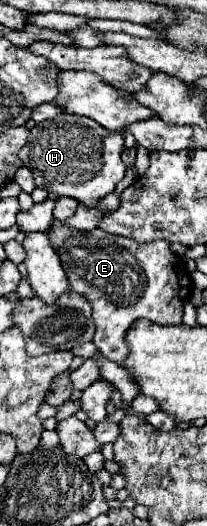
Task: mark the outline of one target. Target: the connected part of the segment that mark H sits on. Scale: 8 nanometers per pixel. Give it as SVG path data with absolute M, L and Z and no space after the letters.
M60 114L52 120L40 122L30 130L28 142L26 146L20 150L20 158L24 162L24 166L28 170L32 170L34 182L38 188L48 190L50 194L54 194L56 198L60 196L70 196L76 198L80 204L84 206L98 206L100 200L114 192L116 184L124 178L124 162L120 160L124 152L124 136L118 132L108 132L102 126L96 126L96 122L92 122L92 118L84 118L84 116L76 116L76 114Z

